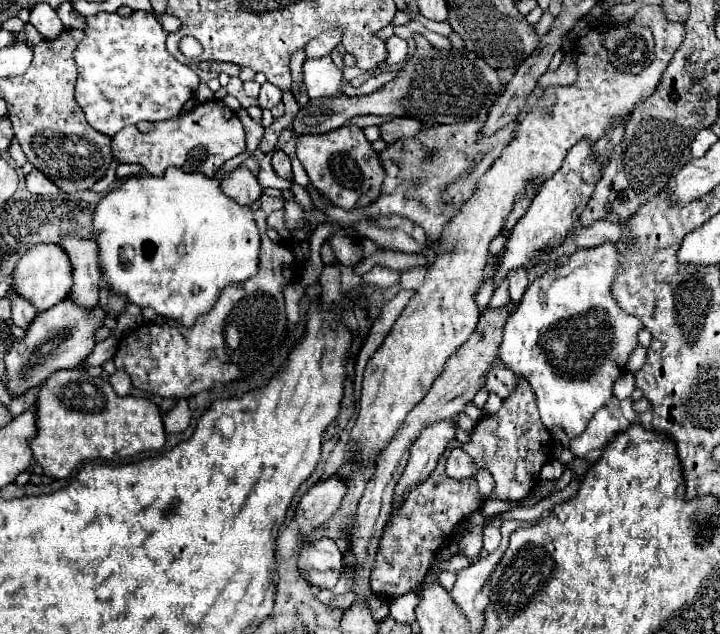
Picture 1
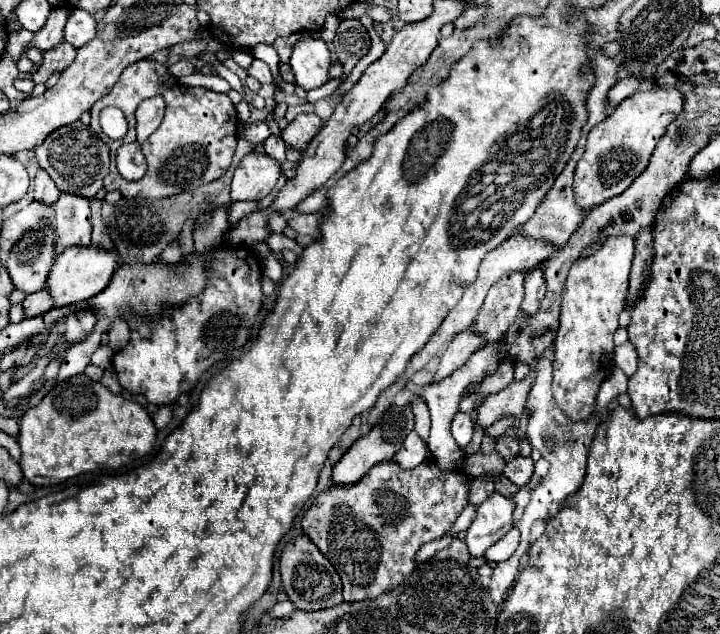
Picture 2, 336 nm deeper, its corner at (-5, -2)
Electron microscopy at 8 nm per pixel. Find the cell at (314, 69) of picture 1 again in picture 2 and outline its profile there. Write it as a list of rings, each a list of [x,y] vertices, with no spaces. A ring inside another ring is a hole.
[[[304,39],[294,45],[290,67],[296,75],[296,85],[304,91],[322,87],[330,77],[330,51],[322,39]]]

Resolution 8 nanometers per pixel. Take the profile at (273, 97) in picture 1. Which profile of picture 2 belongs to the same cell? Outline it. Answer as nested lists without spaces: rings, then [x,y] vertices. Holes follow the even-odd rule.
[[[254,59],[254,63],[252,63],[252,65],[250,65],[250,69],[248,69],[248,75],[256,77],[262,85],[272,83],[272,73],[270,73],[270,69],[268,69],[268,65],[266,65],[264,61]]]

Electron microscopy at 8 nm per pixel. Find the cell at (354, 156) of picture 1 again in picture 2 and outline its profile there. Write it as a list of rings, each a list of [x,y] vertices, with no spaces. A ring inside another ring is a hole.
[[[306,113],[306,115],[298,115],[284,131],[282,131],[282,139],[286,141],[288,147],[302,151],[322,129],[322,119],[314,113]]]

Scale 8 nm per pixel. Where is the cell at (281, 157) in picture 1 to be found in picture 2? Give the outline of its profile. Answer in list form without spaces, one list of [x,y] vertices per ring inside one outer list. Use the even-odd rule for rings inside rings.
[[[270,135],[270,137],[264,141],[264,149],[266,149],[266,153],[268,153],[272,159],[276,159],[278,163],[284,163],[284,161],[286,161],[286,157],[284,157],[286,145],[284,145],[284,141],[282,141],[280,137]]]

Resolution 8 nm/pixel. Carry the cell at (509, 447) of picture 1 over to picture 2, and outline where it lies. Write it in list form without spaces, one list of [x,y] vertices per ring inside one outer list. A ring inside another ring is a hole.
[[[384,461],[372,467],[370,473],[356,485],[334,485],[332,489],[320,493],[302,517],[302,527],[338,571],[344,587],[344,601],[352,603],[378,599],[380,595],[400,585],[416,569],[416,553],[426,541],[438,539],[452,529],[456,517],[468,505],[472,481],[474,479],[468,473],[440,469],[436,461],[422,461],[414,469],[402,469],[396,461]]]

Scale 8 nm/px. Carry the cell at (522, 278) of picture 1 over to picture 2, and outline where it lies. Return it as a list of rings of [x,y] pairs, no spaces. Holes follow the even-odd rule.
[[[532,269],[524,279],[524,313],[536,313],[536,309],[540,307],[540,297],[544,297],[544,273],[542,269]]]

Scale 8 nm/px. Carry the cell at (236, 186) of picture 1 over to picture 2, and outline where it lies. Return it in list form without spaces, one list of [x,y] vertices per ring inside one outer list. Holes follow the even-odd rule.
[[[248,153],[246,157],[242,157],[238,169],[234,171],[230,193],[232,201],[266,197],[276,187],[276,179],[280,177],[280,173],[282,167],[280,163],[272,161],[272,157]]]

